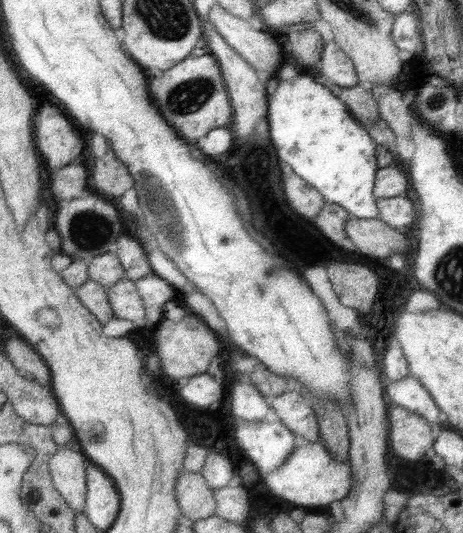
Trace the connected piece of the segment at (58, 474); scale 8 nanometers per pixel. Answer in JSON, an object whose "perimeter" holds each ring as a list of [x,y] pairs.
{"perimeter":[[[58,447],[50,459],[50,475],[56,493],[74,511],[84,511],[86,507],[86,455],[74,447]]]}

